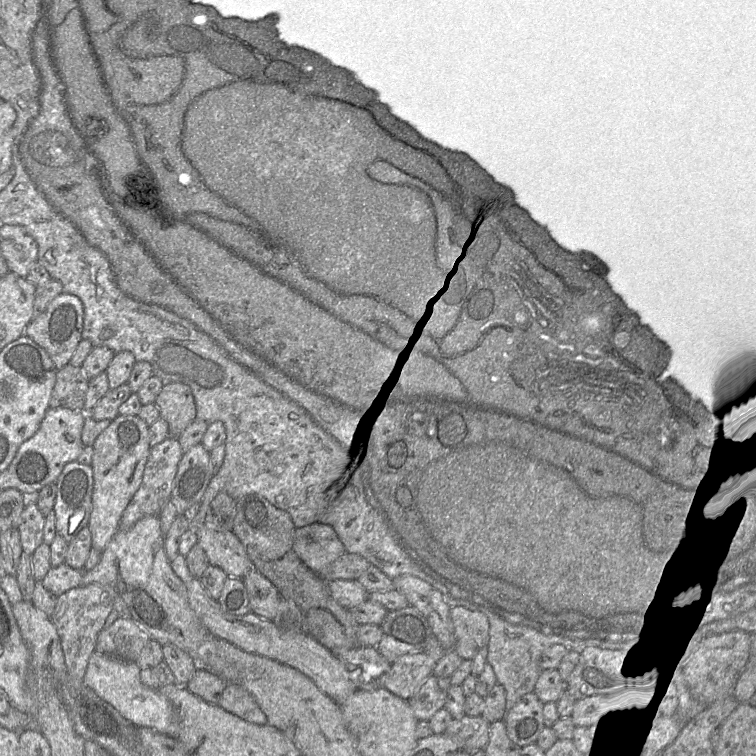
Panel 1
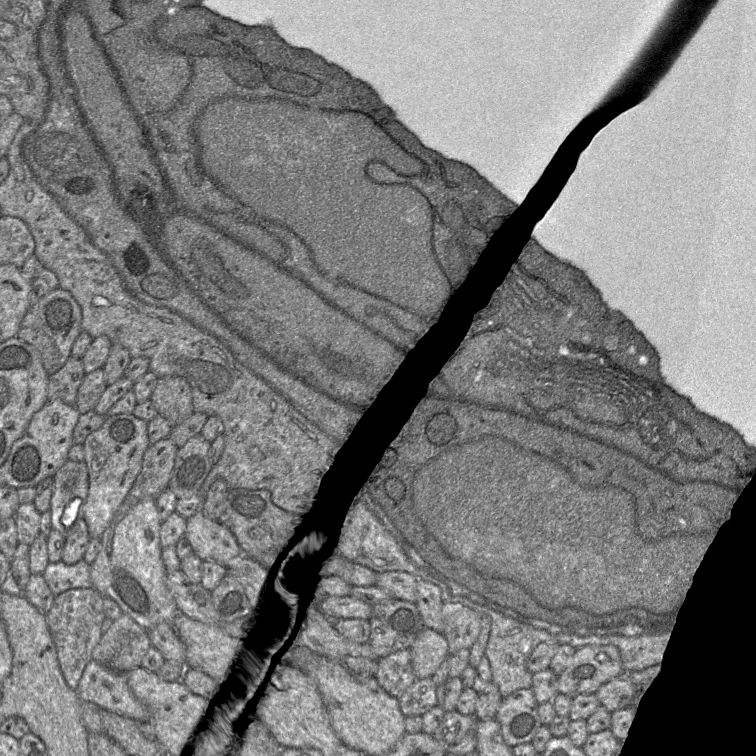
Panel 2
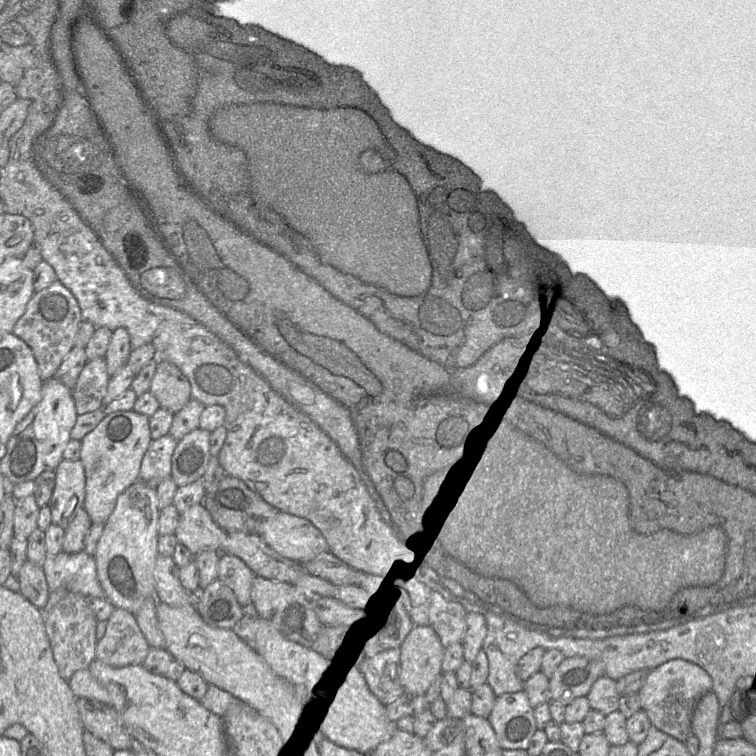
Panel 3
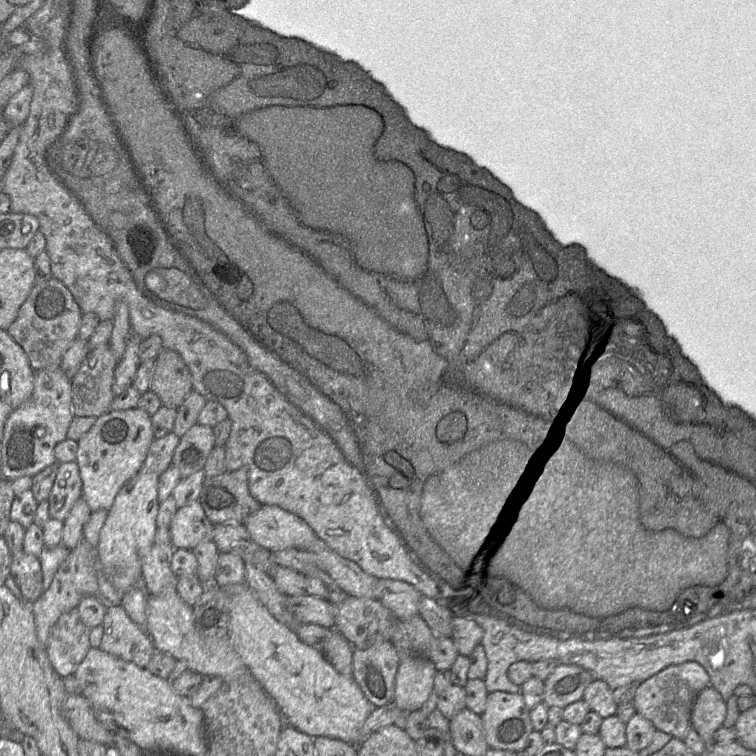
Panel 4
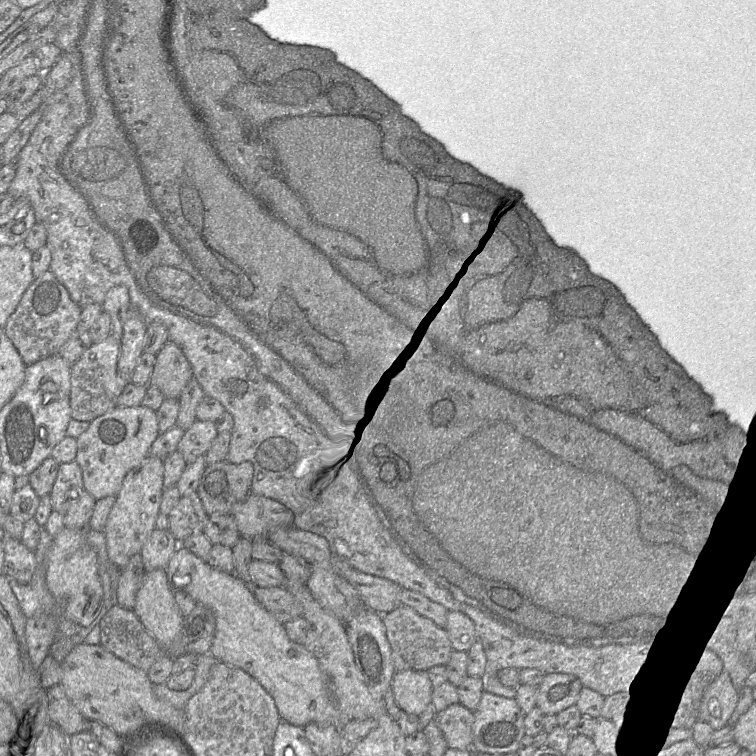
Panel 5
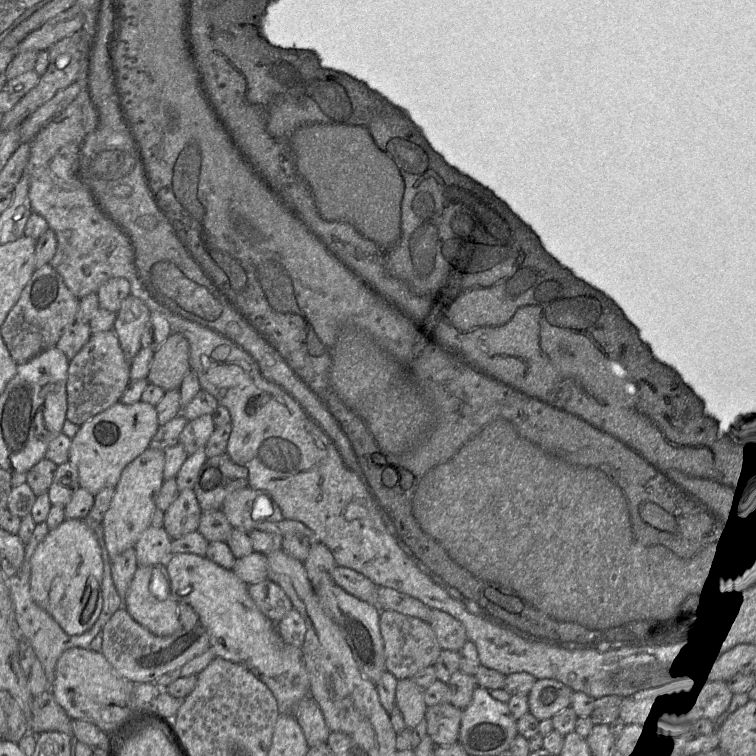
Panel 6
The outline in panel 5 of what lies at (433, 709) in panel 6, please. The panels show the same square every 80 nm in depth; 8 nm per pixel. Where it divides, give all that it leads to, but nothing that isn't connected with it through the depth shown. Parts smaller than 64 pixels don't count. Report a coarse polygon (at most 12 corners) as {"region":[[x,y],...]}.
{"region":[[454,704],[434,721],[448,748],[472,751],[473,711]]}

